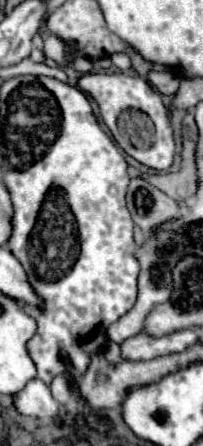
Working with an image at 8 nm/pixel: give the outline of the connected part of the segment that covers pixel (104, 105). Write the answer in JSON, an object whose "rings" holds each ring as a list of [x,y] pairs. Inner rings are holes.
{"rings":[[[122,71],[88,73],[80,77],[78,87],[96,99],[106,127],[130,157],[156,171],[166,171],[172,165],[176,143],[168,111],[160,99],[160,93],[156,93],[140,75],[122,73]]]}

